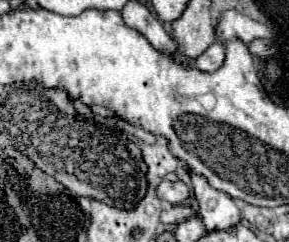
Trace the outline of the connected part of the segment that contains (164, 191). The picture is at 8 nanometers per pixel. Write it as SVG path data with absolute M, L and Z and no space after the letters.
M163 181L163 183L159 185L157 193L159 193L159 197L161 197L163 201L167 201L167 203L171 203L171 205L179 205L179 203L185 203L185 201L189 199L191 189L189 189L183 181L175 181L175 183Z

